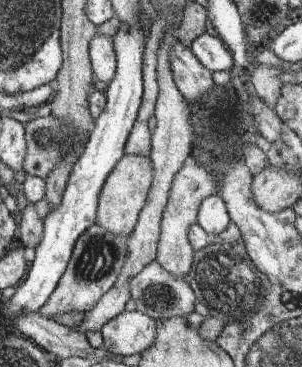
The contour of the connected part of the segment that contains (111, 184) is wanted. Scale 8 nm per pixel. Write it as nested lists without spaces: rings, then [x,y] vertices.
[[[127,155],[119,160],[115,166],[114,172],[109,174],[98,201],[96,223],[102,228],[107,229],[114,234],[123,234],[130,236],[138,225],[139,216],[147,204],[147,198],[150,195],[150,189],[154,183],[154,166],[149,155]]]

